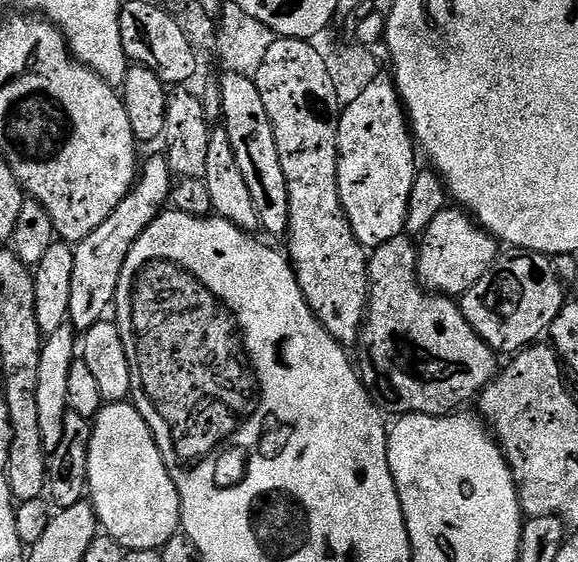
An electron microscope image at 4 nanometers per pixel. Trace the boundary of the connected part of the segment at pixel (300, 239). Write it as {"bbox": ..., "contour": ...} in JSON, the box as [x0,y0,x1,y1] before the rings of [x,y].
{"bbox":[254,37,369,344],"contour":[[[276,37],[274,41],[275,43],[264,54],[262,51],[257,62],[254,79],[257,84],[257,92],[261,92],[261,101],[265,103],[265,112],[269,112],[269,120],[273,124],[273,136],[277,140],[277,156],[281,156],[281,172],[285,172],[285,184],[289,188],[289,224],[285,235],[288,251],[286,250],[286,253],[289,255],[291,266],[295,269],[299,287],[309,304],[309,308],[315,313],[319,323],[327,329],[329,336],[333,336],[338,342],[344,344],[358,343],[367,316],[367,259],[369,254],[357,240],[357,236],[353,236],[353,228],[345,216],[339,195],[339,115],[341,109],[333,90],[333,83],[329,78],[328,69],[325,68],[325,61],[321,60],[318,52],[313,50],[310,41],[302,38],[281,37]]]}

